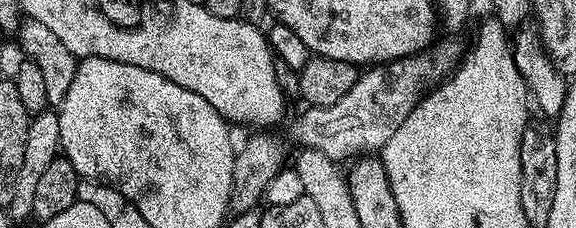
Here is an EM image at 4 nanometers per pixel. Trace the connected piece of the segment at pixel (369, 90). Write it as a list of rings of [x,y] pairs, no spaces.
[[[457,37],[447,38],[433,56],[418,53],[408,59],[394,59],[392,63],[370,66],[366,75],[365,72],[358,74],[355,85],[351,85],[349,92],[335,101],[335,105],[305,109],[293,127],[294,137],[302,143],[300,146],[323,153],[334,161],[380,152],[422,95],[442,82],[460,64],[463,46]]]

